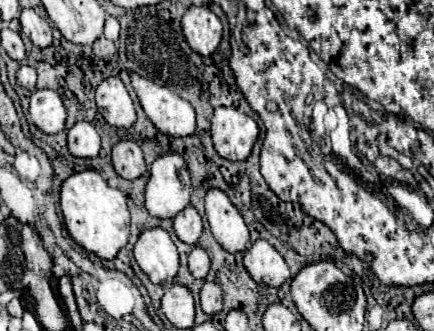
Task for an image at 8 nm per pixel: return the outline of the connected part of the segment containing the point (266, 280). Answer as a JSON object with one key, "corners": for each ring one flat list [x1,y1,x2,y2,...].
{"corners":[[255,241,243,255,243,265,251,279,259,285,281,287,291,275,289,265,279,255,279,251,267,241]]}

